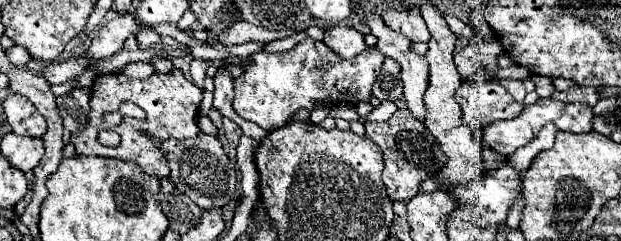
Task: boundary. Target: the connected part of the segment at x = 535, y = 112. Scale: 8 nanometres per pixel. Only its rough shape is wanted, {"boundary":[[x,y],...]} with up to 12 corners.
{"boundary":[[538,98],[512,120],[486,128],[502,156],[532,142],[546,122],[558,130],[592,132],[588,104]]}

